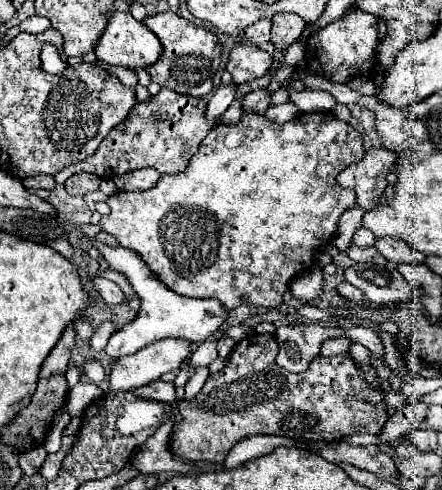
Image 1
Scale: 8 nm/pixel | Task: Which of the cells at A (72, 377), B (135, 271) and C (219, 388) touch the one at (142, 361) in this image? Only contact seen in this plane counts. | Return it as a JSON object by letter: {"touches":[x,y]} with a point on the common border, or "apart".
{"A":"apart","B":{"touches":[153,342]},"C":"apart"}

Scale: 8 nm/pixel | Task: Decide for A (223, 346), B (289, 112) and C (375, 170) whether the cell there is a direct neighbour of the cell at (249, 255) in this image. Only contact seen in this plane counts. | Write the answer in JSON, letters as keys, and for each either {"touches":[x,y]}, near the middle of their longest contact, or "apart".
{"A":"apart","B":{"touches":[280,122]},"C":{"touches":[344,187]}}

